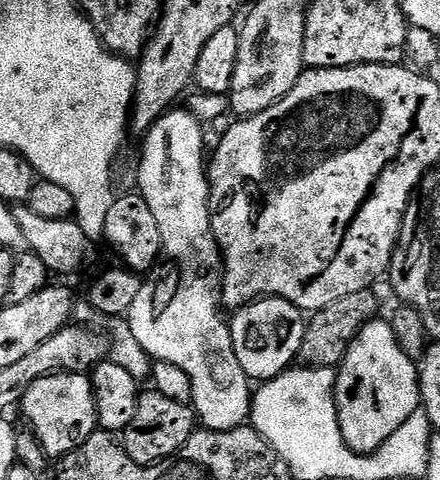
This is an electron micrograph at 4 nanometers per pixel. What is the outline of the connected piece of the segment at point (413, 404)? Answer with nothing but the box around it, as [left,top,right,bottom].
[335,318,420,454]

